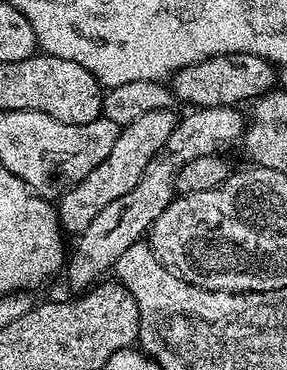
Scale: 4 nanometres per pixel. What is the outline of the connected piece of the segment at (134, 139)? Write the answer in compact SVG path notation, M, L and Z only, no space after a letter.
M173 109L147 111L147 115L139 115L139 119L120 126L115 147L111 147L111 155L107 155L107 159L103 159L103 163L99 163L99 167L95 167L91 175L79 179L79 183L69 186L60 194L61 202L58 200L55 208L62 230L66 234L81 234L90 225L91 219L95 219L95 215L103 211L103 207L115 203L115 199L121 198L122 195L127 195L127 191L131 191L131 187L135 187L135 183L143 179L147 163L151 163L163 143L167 143L171 131L175 131L179 120L178 114L175 114Z

